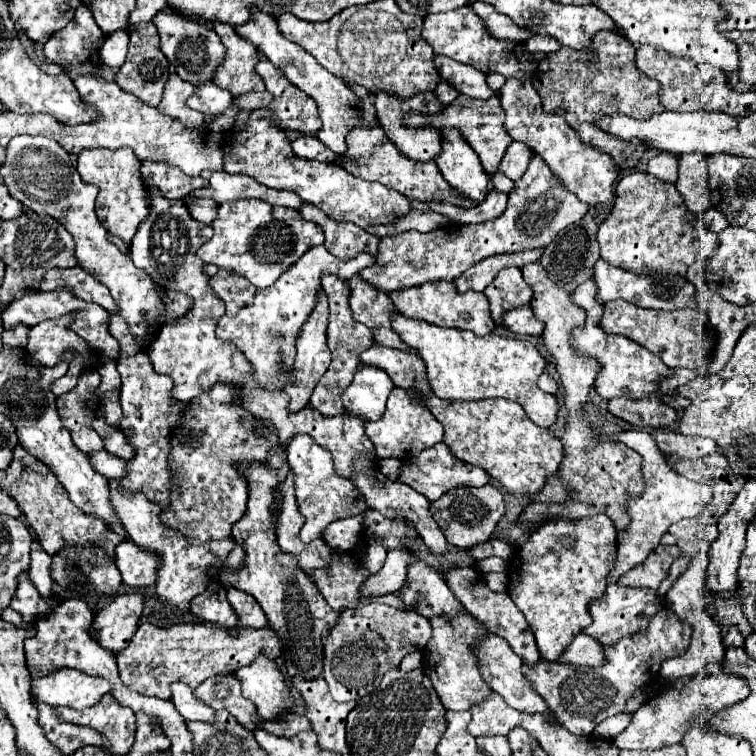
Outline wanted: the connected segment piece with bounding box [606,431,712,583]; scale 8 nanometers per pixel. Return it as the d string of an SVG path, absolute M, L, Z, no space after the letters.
M622 431L622 433L614 435L614 439L622 441L624 445L628 445L630 449L634 449L636 453L642 455L644 491L638 497L630 497L630 501L626 501L626 511L630 515L630 523L626 529L622 529L618 533L618 553L616 553L614 567L606 577L608 583L616 583L622 573L632 569L634 565L640 565L648 557L648 553L654 547L658 547L660 537L668 531L668 527L672 523L686 519L686 517L696 517L710 503L710 497L712 497L710 485L686 479L668 465L666 457L660 453L658 443L654 441L652 433L648 433L648 431Z

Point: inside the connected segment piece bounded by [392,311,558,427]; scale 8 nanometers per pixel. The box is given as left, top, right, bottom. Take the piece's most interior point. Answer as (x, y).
(460, 366)

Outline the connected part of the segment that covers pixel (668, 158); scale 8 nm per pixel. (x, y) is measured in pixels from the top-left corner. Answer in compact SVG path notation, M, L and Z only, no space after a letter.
M660 153L654 159L648 161L648 175L654 175L656 179L664 183L676 183L678 179L678 159L670 153Z

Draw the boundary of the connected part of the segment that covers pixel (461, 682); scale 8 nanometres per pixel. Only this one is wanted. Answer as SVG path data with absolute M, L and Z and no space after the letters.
M434 617L432 621L432 639L424 647L424 673L430 677L444 709L450 711L466 711L470 705L482 701L490 687L480 677L476 657L472 653L472 643L476 637L484 633L484 625L474 617L462 617L462 621L442 621L442 617Z

